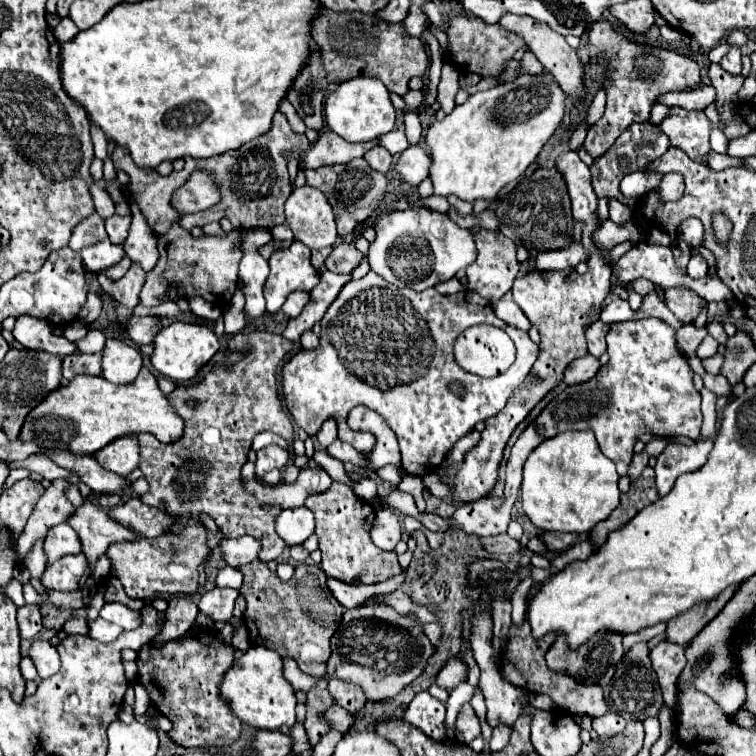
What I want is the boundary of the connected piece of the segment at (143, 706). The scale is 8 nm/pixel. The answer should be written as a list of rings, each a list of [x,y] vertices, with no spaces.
[[[136,682],[134,686],[135,692],[135,704],[134,704],[134,713],[135,716],[144,714],[149,706],[150,706],[150,699],[149,696],[142,684],[140,682]]]

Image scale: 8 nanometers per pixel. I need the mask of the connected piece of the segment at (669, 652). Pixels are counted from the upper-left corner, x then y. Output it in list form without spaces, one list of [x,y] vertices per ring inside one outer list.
[[[660,642],[652,652],[650,652],[652,668],[658,676],[662,694],[664,694],[664,704],[676,712],[678,708],[678,694],[676,694],[676,682],[680,676],[680,670],[684,668],[684,648],[670,644],[670,642]]]

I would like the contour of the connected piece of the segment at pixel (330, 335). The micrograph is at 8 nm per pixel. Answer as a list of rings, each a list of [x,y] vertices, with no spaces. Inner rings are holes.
[[[368,272],[362,280],[348,282],[344,290],[336,296],[336,302],[330,304],[326,314],[320,320],[320,348],[318,350],[300,350],[290,362],[282,368],[282,384],[284,384],[284,400],[290,416],[294,422],[304,428],[308,434],[316,434],[326,418],[334,418],[338,424],[338,438],[342,442],[352,444],[360,452],[370,452],[374,446],[374,436],[366,432],[354,432],[346,424],[348,412],[358,406],[370,406],[380,416],[386,418],[388,426],[398,436],[400,454],[402,454],[402,468],[410,476],[426,476],[440,468],[446,460],[452,446],[474,430],[476,422],[488,420],[496,416],[516,390],[528,376],[532,364],[538,358],[538,346],[530,340],[528,332],[516,330],[502,322],[488,302],[474,304],[466,292],[458,292],[454,296],[442,296],[436,288],[428,288],[424,292],[414,292],[410,288],[398,288],[382,280],[378,274]],[[474,324],[490,324],[504,328],[504,332],[516,344],[516,362],[496,378],[482,378],[476,374],[466,372],[458,366],[454,358],[454,344],[456,338]],[[452,384],[460,384],[464,388],[462,394],[452,392]]]

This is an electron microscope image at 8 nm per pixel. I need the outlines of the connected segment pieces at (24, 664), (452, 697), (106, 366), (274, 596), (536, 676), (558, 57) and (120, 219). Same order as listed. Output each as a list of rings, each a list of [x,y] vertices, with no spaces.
[[[24,656],[24,658],[22,658],[22,662],[20,662],[20,670],[22,670],[22,676],[24,676],[26,680],[34,680],[34,678],[38,676],[38,672],[36,672],[34,662],[32,662],[30,656]]]
[[[467,682],[460,683],[452,692],[450,692],[449,698],[445,704],[446,706],[446,729],[447,738],[454,740],[454,724],[456,722],[457,715],[462,705],[472,699],[477,690],[480,690],[479,686],[473,687]]]
[[[108,338],[102,350],[102,376],[114,384],[132,382],[142,368],[142,354],[138,348],[118,338]]]
[[[254,560],[250,564],[240,566],[240,572],[244,574],[240,594],[246,598],[244,624],[246,628],[250,628],[250,642],[266,646],[268,650],[278,652],[282,658],[294,658],[302,672],[318,678],[314,690],[308,692],[308,702],[314,708],[314,714],[306,714],[304,722],[308,742],[310,746],[316,746],[320,738],[330,730],[328,724],[320,722],[318,718],[318,712],[334,704],[322,678],[330,654],[330,638],[336,632],[336,622],[340,622],[340,614],[344,614],[346,608],[340,602],[336,602],[334,594],[326,586],[328,576],[318,566],[300,564],[288,582],[282,582],[278,574],[272,572],[268,564],[262,560]]]
[[[524,622],[518,630],[510,628],[508,648],[500,658],[504,678],[508,682],[512,682],[514,686],[528,688],[532,692],[550,696],[560,710],[566,710],[570,714],[590,714],[594,718],[608,714],[610,710],[604,700],[604,690],[600,686],[580,686],[572,678],[568,678],[568,674],[552,674],[552,670],[548,670],[548,666],[544,662],[544,654],[548,650],[548,646],[554,642],[554,638],[556,638],[556,634],[548,634],[548,638],[534,640],[528,630],[528,622]]]
[[[504,14],[498,22],[502,28],[510,30],[510,32],[516,32],[520,34],[520,38],[524,38],[526,46],[534,52],[534,56],[542,62],[544,70],[548,74],[554,76],[554,80],[560,84],[560,88],[570,96],[570,98],[584,98],[584,82],[582,82],[582,64],[580,64],[580,58],[576,54],[574,48],[570,48],[564,40],[564,36],[556,34],[548,24],[536,20],[536,18],[530,18],[530,16],[520,16],[520,14]]]
[[[110,216],[106,220],[106,232],[108,232],[108,238],[114,242],[114,244],[124,244],[124,240],[128,238],[128,230],[130,230],[130,222],[132,222],[132,216]]]

